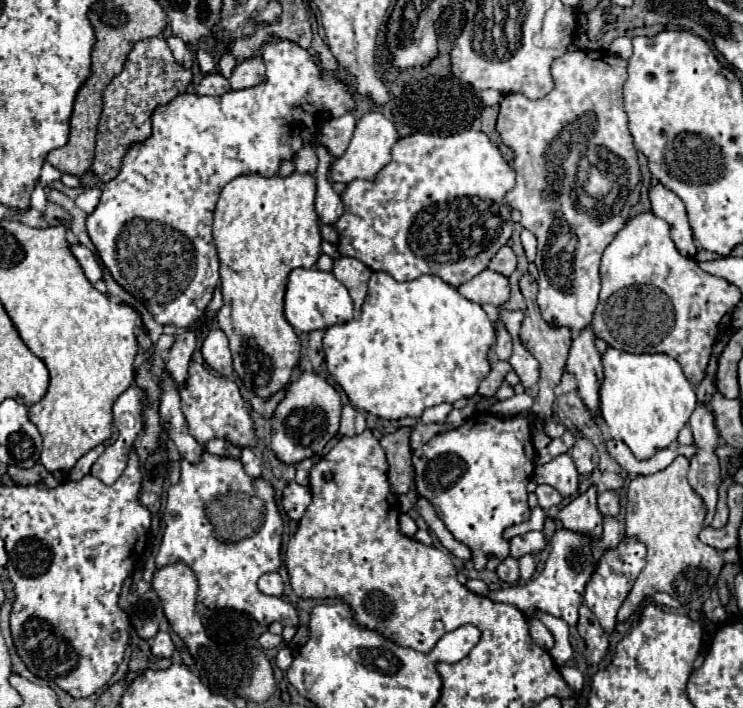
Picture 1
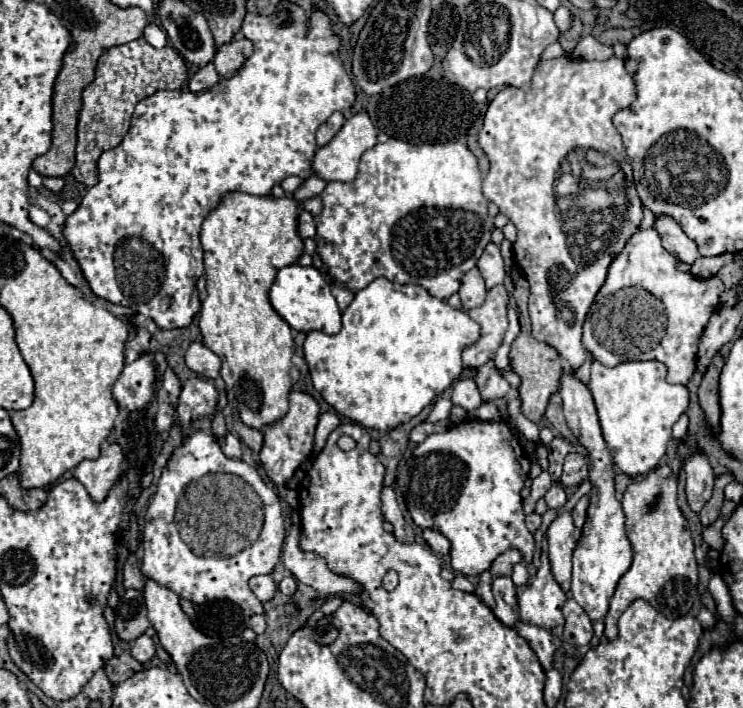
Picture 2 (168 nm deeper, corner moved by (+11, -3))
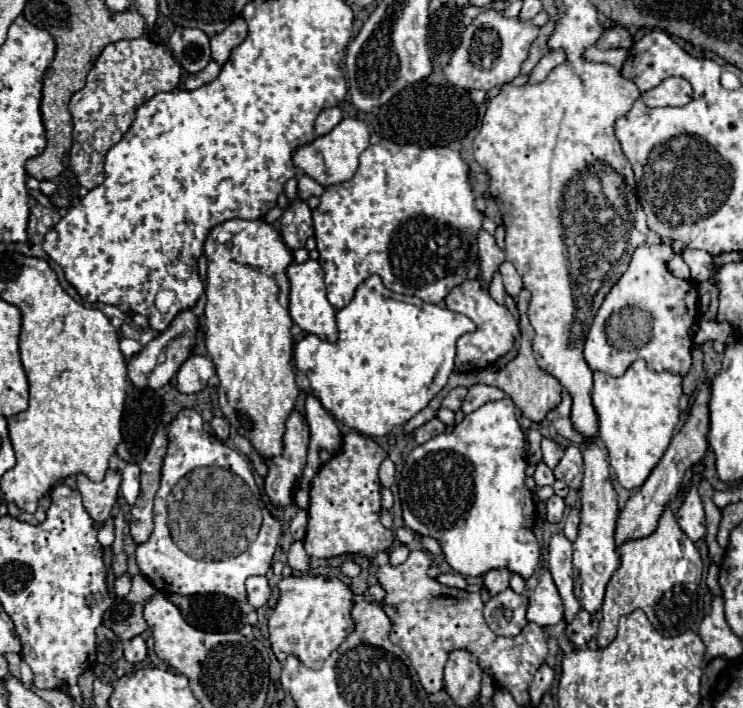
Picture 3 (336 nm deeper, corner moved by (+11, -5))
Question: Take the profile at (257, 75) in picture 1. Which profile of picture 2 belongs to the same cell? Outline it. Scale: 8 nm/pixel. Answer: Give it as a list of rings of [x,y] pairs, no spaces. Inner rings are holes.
[[[245,37],[233,39],[231,43],[217,49],[213,65],[223,79],[229,79],[229,75],[235,75],[245,65],[245,59],[249,59],[251,53],[253,53],[253,45],[249,39]]]

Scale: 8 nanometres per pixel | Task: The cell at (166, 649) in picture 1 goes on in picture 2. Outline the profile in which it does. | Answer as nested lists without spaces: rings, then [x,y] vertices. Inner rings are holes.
[[[141,635],[139,639],[135,639],[131,643],[131,655],[137,661],[141,661],[141,663],[151,661],[151,657],[155,655],[155,643],[153,643],[153,639],[149,635]]]

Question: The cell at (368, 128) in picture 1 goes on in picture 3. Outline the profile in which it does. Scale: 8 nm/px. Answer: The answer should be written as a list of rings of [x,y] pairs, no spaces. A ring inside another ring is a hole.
[[[349,117],[343,119],[339,125],[335,125],[329,133],[315,137],[309,145],[301,145],[293,151],[293,163],[297,169],[301,169],[305,175],[321,183],[323,187],[343,183],[353,177],[359,165],[359,155],[369,147],[369,129],[363,121]]]

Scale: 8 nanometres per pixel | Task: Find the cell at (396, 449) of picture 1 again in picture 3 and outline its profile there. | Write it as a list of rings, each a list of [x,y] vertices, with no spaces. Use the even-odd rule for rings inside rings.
[[[523,289],[523,291],[519,293],[519,297],[517,297],[519,327],[521,327],[521,333],[523,333],[523,339],[521,339],[521,347],[519,347],[517,357],[515,357],[505,369],[501,369],[501,371],[481,369],[481,371],[477,371],[477,373],[453,373],[453,375],[449,377],[445,389],[441,389],[441,393],[437,393],[437,397],[433,397],[433,401],[431,401],[421,413],[417,413],[417,417],[413,417],[413,419],[405,425],[405,431],[413,431],[413,429],[421,427],[423,423],[427,423],[429,419],[433,419],[433,417],[437,415],[437,409],[441,407],[443,397],[445,397],[453,387],[457,387],[457,385],[471,387],[473,383],[491,383],[491,385],[503,389],[503,391],[513,399],[513,403],[521,409],[521,413],[523,413],[527,419],[531,419],[531,421],[543,421],[545,415],[561,403],[561,385],[559,385],[559,381],[557,381],[555,377],[547,375],[545,371],[541,371],[539,365],[537,365],[537,361],[535,361],[535,357],[533,357],[531,341],[533,341],[535,331],[533,331],[533,327],[531,327],[531,323],[529,323],[529,319],[527,319],[527,305],[529,305],[529,291]]]

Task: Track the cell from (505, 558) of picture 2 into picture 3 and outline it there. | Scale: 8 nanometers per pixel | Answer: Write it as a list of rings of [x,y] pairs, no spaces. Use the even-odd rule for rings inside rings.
[[[495,569],[485,573],[483,583],[491,595],[497,595],[509,587],[509,571],[507,569]]]

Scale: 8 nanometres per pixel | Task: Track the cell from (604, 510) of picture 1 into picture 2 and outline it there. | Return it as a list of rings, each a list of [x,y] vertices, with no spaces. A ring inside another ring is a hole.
[[[583,495],[581,499],[579,499],[579,503],[575,505],[575,509],[573,509],[573,521],[575,521],[575,525],[581,529],[583,527],[583,523],[585,523],[585,519],[587,519],[587,507],[589,507],[589,495]]]

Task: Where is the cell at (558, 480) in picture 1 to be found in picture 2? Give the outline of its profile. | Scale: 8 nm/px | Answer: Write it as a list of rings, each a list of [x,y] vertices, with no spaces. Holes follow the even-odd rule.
[[[553,481],[551,489],[545,493],[545,503],[551,507],[551,509],[559,509],[563,507],[567,501],[567,495],[565,495],[565,489],[559,481]]]

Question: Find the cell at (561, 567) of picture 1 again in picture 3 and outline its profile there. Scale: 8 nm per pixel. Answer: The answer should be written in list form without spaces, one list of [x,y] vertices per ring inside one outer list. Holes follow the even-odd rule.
[[[543,571],[539,585],[533,589],[529,597],[527,619],[541,627],[557,625],[559,621],[563,621],[563,601],[549,571]]]

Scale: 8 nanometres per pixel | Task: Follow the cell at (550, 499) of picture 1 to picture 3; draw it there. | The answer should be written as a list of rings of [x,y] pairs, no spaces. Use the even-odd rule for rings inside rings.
[[[539,461],[539,463],[537,463],[533,479],[535,479],[535,483],[537,483],[539,487],[543,487],[543,485],[553,485],[553,481],[555,481],[553,471],[551,471],[543,461]]]

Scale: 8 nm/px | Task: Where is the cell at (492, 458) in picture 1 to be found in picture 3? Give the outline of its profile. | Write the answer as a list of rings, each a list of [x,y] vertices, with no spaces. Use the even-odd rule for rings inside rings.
[[[509,397],[485,403],[465,415],[451,433],[437,435],[407,455],[399,481],[405,525],[419,535],[437,539],[445,561],[465,577],[479,577],[491,569],[509,569],[529,579],[539,563],[539,543],[533,535],[537,507],[533,493],[525,487],[525,467],[528,466],[525,458],[526,439],[515,415],[515,403]]]

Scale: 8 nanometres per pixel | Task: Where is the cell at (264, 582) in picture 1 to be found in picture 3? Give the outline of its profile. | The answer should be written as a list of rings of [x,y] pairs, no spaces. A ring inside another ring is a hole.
[[[249,577],[245,581],[245,587],[247,587],[247,603],[255,609],[263,607],[271,595],[271,589],[269,589],[269,583],[265,577]]]

